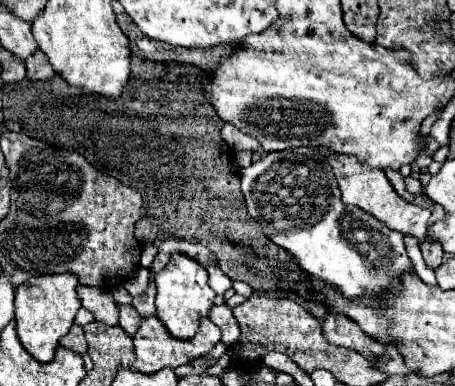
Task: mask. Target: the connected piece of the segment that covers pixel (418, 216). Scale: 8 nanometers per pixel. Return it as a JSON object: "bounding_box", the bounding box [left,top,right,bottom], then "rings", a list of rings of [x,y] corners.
{"bounding_box":[326,155,428,243],"rings":[[[328,155],[326,161],[330,163],[334,177],[338,181],[338,189],[342,191],[342,201],[346,205],[356,205],[364,209],[366,213],[374,215],[378,221],[382,221],[386,227],[400,231],[404,235],[416,237],[420,243],[424,241],[424,233],[428,229],[428,209],[422,209],[414,203],[404,201],[390,185],[382,169],[372,169],[366,163],[360,163],[354,155]]]}

